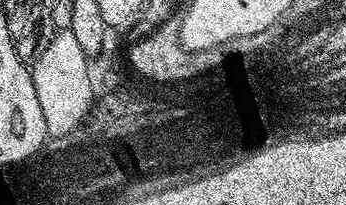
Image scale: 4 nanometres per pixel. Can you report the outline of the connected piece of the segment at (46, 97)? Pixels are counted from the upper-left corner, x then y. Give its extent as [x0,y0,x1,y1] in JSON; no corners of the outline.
[32,28,90,134]

